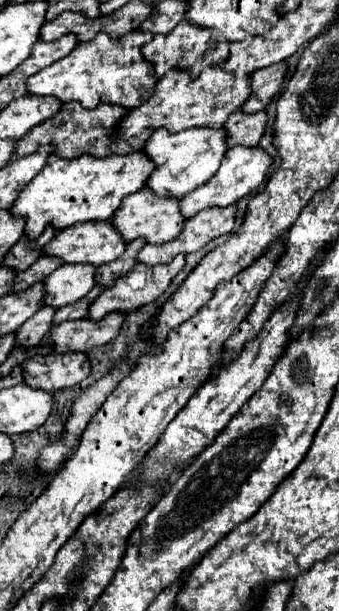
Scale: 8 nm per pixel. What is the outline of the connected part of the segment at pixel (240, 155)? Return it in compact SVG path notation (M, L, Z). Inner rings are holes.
M236 146L236 148L230 148L218 168L218 172L206 182L202 184L200 188L192 190L188 196L184 196L180 200L180 212L182 216L188 220L192 218L194 214L198 214L200 210L206 210L206 208L212 208L212 206L218 206L218 208L224 208L224 206L230 206L230 204L236 204L240 198L248 196L250 192L254 192L266 178L266 172L270 170L270 156L260 150L258 146L256 148L244 148L244 146Z

